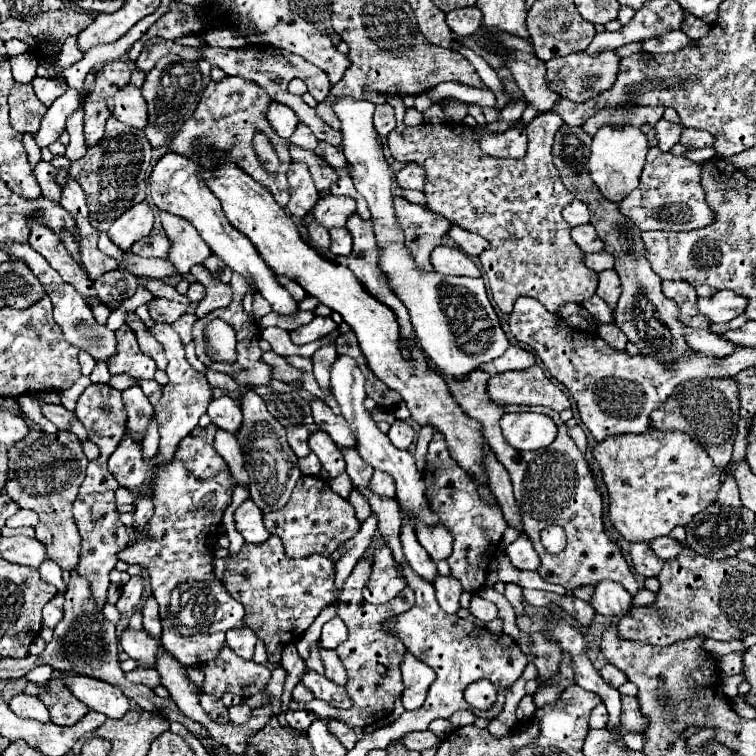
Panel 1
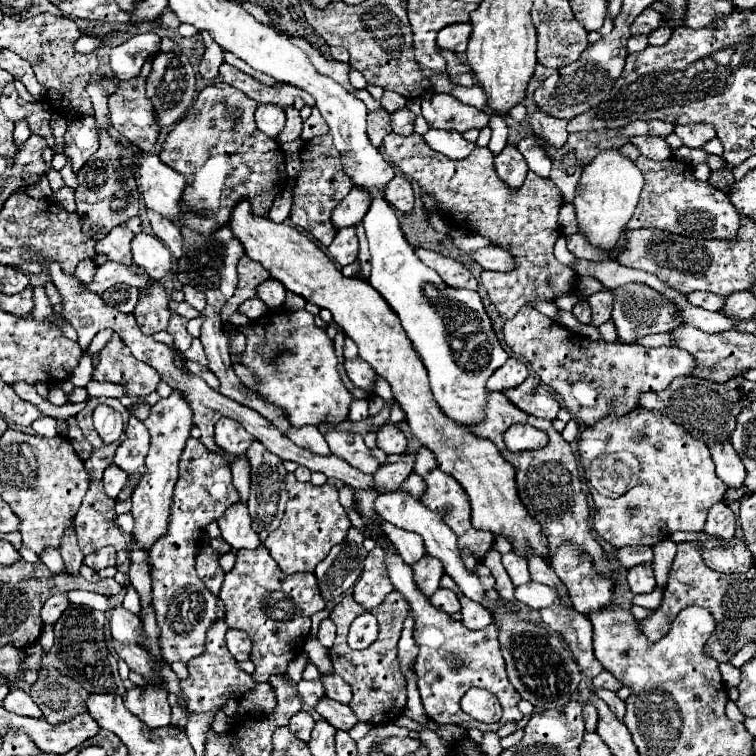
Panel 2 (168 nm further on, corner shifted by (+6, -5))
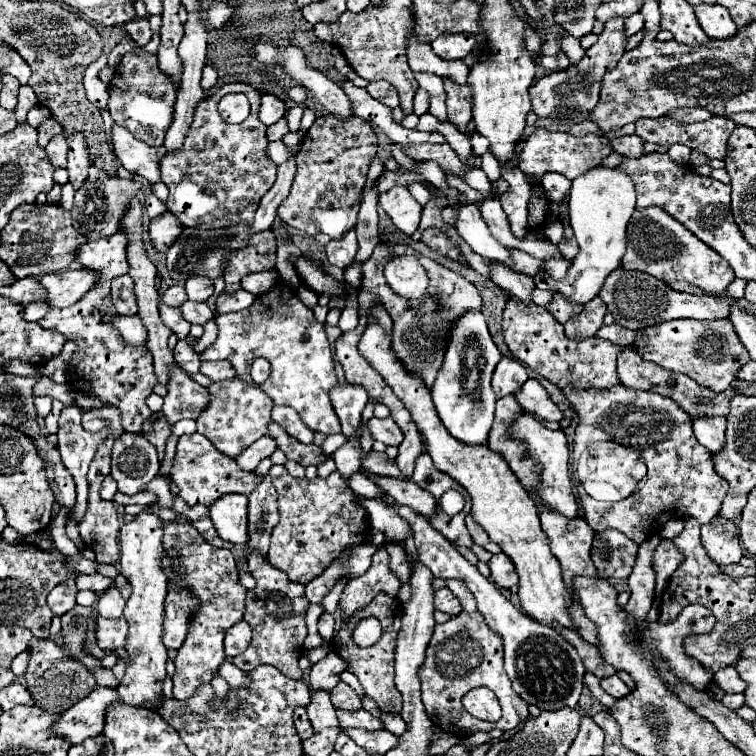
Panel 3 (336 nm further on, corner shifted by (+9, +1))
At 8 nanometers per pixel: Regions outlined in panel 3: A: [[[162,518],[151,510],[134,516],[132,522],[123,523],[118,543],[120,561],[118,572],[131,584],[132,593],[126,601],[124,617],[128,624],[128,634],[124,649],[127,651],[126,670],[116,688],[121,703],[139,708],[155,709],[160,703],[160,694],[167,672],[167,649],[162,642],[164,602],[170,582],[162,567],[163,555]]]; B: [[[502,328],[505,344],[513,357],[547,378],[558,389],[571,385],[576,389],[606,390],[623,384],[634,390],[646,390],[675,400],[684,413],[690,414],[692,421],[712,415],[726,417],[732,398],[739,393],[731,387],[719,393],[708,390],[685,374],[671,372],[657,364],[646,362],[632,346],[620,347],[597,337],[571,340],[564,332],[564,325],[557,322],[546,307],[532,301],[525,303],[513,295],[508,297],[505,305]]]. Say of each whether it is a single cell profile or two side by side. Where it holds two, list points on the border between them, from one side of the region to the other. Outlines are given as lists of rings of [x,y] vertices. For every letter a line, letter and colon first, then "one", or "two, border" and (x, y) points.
A: one
B: two, border (620, 347), (616, 357), (616, 373), (621, 383)

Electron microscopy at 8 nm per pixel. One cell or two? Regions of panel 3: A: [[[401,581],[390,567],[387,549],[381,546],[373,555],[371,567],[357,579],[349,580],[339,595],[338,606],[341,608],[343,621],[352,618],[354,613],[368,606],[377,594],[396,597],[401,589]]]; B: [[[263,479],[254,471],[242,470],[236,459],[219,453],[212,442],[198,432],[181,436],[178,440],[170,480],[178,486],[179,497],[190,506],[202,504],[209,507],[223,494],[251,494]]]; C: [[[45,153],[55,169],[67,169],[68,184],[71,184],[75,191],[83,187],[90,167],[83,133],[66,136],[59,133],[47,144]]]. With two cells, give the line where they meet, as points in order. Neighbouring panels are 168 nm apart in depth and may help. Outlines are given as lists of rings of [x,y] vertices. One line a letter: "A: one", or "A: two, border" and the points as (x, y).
A: one
B: one
C: two, border (65, 136), (68, 145), (66, 167)

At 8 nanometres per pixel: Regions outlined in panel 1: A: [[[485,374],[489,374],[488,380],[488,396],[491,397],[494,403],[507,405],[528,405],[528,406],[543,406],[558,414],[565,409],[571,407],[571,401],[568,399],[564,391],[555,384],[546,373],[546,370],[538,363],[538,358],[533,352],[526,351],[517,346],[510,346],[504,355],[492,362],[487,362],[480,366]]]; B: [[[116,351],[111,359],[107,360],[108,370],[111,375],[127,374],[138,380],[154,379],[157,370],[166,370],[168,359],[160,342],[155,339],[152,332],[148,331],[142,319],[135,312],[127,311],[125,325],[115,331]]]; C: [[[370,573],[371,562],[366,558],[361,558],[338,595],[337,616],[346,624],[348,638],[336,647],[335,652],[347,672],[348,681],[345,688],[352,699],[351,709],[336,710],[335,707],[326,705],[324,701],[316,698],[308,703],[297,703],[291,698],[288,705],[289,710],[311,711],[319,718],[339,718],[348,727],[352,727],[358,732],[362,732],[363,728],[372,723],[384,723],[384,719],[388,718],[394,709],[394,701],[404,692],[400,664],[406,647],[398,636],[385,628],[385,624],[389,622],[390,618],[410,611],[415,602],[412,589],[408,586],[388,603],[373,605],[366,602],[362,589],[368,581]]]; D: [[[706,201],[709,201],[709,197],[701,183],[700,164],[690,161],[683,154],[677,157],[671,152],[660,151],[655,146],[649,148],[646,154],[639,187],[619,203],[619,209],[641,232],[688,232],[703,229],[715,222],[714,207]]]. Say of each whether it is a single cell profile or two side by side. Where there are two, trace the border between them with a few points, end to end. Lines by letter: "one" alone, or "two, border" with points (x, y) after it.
A: two, border (537, 363), (526, 369), (506, 370), (490, 377)
B: two, border (125, 325), (135, 336), (139, 348), (153, 360), (158, 369)
C: one
D: one

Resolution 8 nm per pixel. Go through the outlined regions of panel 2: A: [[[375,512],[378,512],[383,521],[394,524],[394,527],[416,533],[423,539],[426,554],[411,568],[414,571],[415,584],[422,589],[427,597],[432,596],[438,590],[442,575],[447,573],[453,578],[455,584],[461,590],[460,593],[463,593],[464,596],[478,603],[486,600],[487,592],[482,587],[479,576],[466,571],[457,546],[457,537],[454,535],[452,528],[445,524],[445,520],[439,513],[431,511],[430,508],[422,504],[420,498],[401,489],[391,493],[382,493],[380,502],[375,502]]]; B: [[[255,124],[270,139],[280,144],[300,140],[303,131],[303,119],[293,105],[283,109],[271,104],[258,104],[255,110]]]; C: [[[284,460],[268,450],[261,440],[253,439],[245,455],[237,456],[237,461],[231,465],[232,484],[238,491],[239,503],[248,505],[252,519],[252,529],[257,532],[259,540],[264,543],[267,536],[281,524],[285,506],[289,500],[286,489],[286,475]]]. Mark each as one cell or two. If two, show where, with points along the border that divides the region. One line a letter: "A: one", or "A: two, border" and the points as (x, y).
A: two, border (426, 554), (434, 556), (441, 563), (444, 573)
B: two, border (285, 109), (285, 120), (282, 129), (277, 135), (277, 139)
C: two, border (245, 455), (250, 469), (250, 488), (245, 503)

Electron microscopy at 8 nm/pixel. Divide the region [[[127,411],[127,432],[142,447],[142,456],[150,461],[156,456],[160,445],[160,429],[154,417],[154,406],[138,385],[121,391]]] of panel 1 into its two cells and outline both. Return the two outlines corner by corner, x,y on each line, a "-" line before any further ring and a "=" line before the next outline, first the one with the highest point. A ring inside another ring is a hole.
132,385
121,392
127,411
127,432
134,442
141,444
154,415
154,406
138,385
=
154,415
150,420
146,436
144,436
144,439
140,444
142,447
142,456
147,461
152,460
154,456
156,456
158,446
160,445
160,429
158,427
158,422

